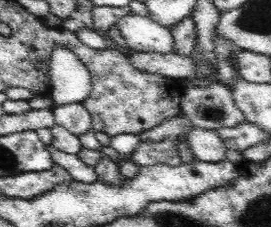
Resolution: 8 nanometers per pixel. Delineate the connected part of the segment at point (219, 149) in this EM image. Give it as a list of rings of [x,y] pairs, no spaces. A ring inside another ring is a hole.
[[[193,128],[186,134],[189,148],[198,161],[216,163],[227,158],[228,149],[217,130]]]

